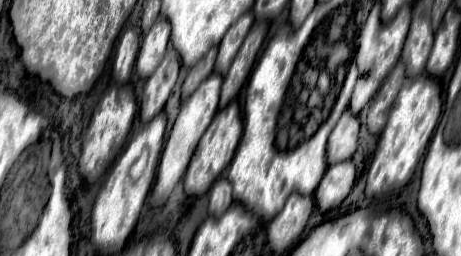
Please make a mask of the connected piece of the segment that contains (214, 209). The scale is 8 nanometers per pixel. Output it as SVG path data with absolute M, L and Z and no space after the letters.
M219 177L209 191L209 215L221 217L231 203L233 203L231 183L227 181L227 177Z

